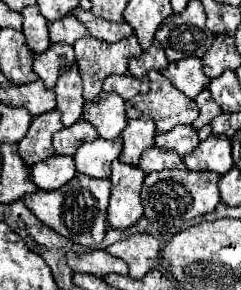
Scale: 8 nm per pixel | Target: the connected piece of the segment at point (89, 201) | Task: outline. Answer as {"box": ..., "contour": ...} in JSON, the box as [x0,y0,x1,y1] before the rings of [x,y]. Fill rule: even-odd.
{"box":[23,175,111,247],"contour":[[[75,175],[69,183],[65,183],[57,191],[35,191],[23,197],[25,205],[35,213],[35,217],[53,227],[63,237],[71,239],[73,243],[85,247],[97,247],[103,241],[107,231],[107,205],[111,195],[111,181],[109,179],[93,179],[87,175]]]}

